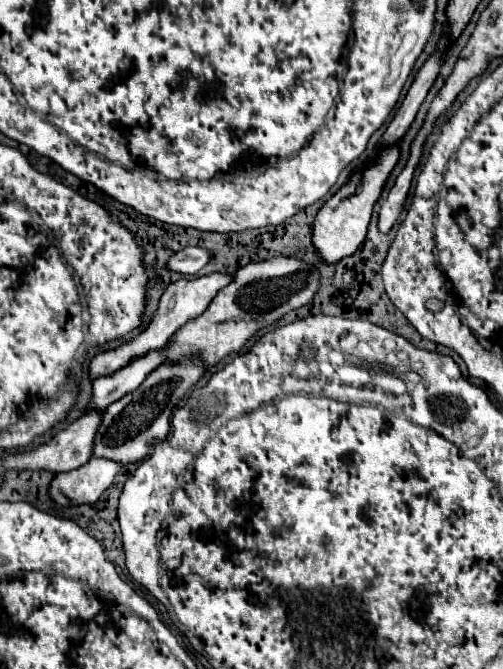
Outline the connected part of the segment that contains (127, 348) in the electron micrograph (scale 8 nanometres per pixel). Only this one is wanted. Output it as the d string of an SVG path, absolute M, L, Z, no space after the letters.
M212 273L212 275L206 275L206 277L194 277L194 279L178 279L176 283L170 283L168 289L162 293L160 297L160 303L158 303L158 309L156 313L152 315L150 323L142 329L142 333L122 345L118 345L116 349L110 349L110 351L102 351L98 353L92 361L90 361L90 367L88 367L88 373L90 373L90 379L98 379L98 377L106 377L106 373L114 373L114 369L122 367L122 365L128 365L134 357L142 357L146 353L150 353L150 349L160 349L168 343L168 339L172 337L172 333L182 327L186 321L198 317L202 311L206 311L206 307L210 305L210 301L216 297L216 293L226 287L228 283L232 281L232 275L222 275L222 273Z

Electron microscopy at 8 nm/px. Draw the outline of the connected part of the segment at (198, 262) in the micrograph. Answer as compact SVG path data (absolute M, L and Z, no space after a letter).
M184 247L178 253L174 253L168 261L166 261L166 269L172 273L180 273L180 275L196 275L208 261L210 261L210 251L202 249L202 247Z

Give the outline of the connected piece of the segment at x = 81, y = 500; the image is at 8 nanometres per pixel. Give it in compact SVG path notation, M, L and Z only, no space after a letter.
M90 459L74 471L56 473L48 485L48 495L58 507L92 505L110 487L120 469L122 467L114 461Z

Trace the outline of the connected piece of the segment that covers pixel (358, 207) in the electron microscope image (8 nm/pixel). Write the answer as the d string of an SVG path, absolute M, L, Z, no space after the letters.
M394 145L386 151L382 151L374 163L364 167L362 169L364 173L362 171L354 173L348 179L348 183L322 205L322 209L318 211L318 215L314 219L314 227L312 227L312 247L324 263L332 265L332 263L340 261L342 257L352 255L358 249L358 245L364 241L368 223L372 217L372 207L378 201L384 181L388 179L390 171L394 169L396 163L398 163L398 147Z

